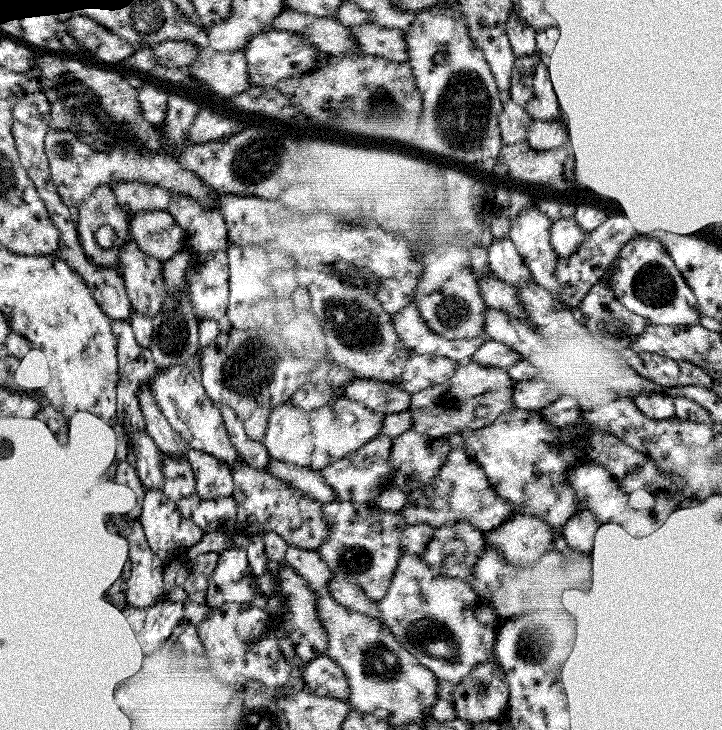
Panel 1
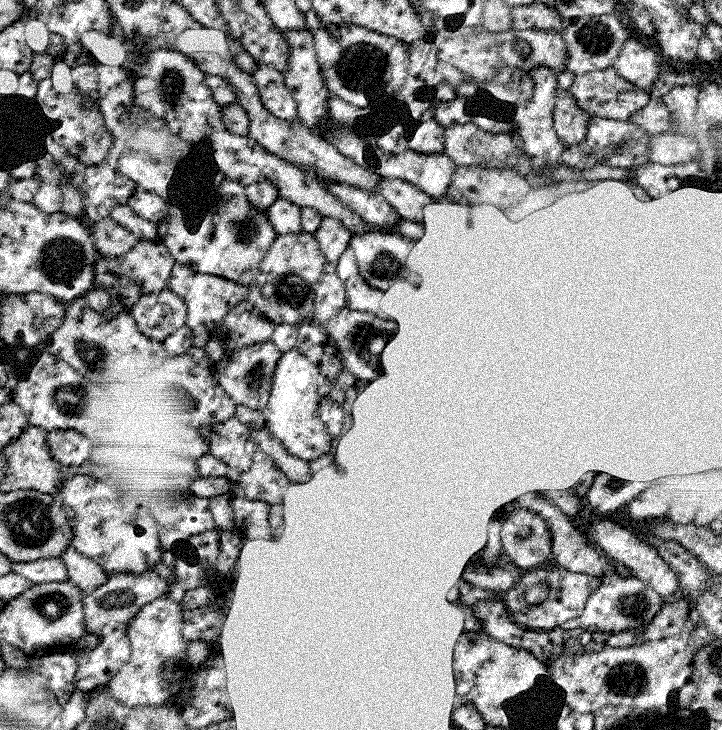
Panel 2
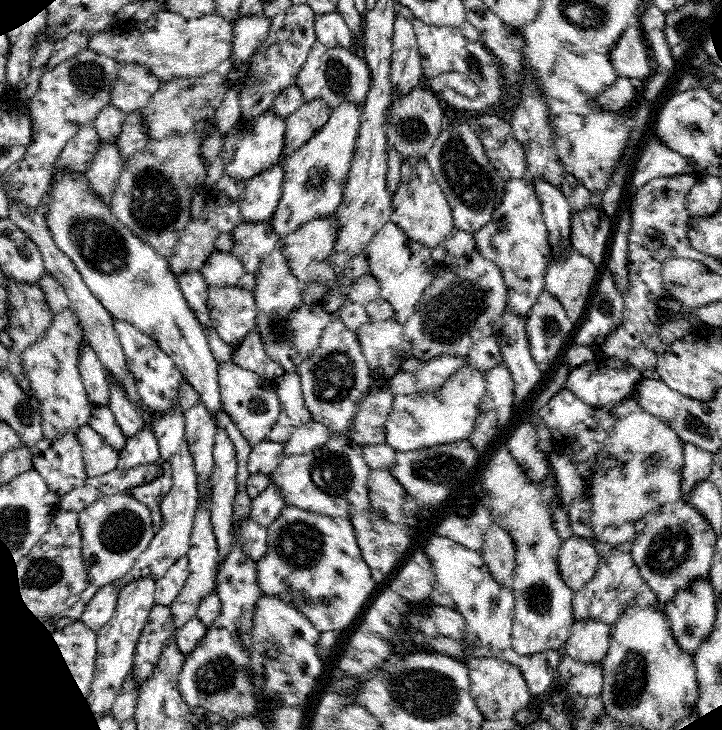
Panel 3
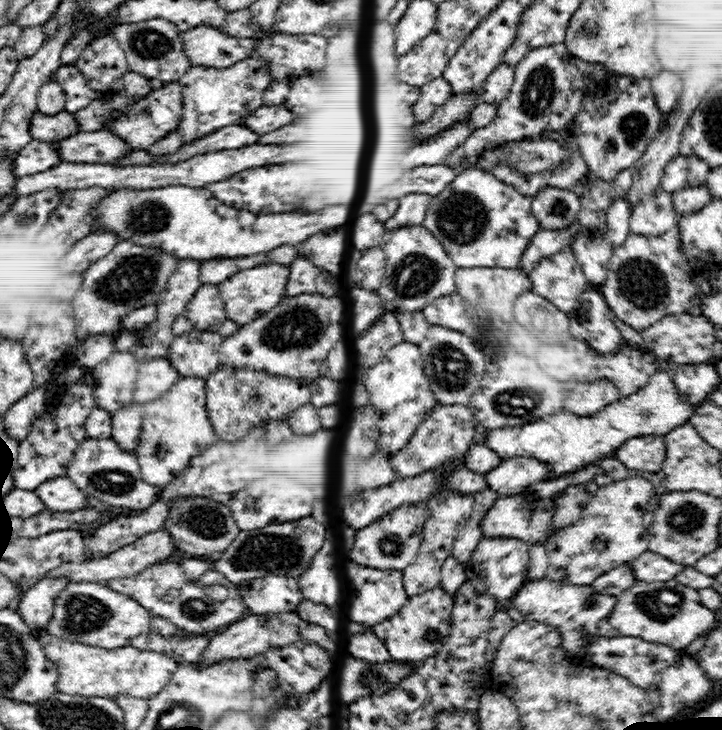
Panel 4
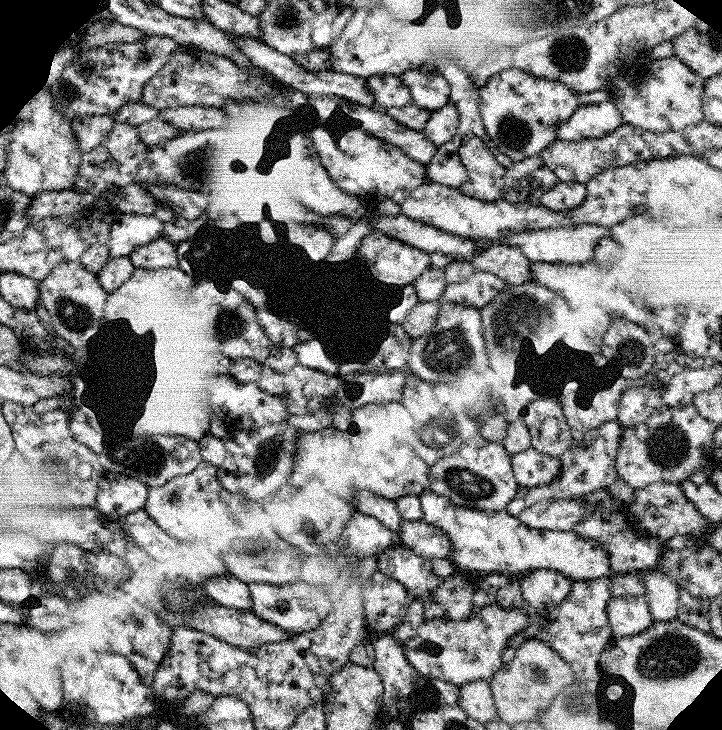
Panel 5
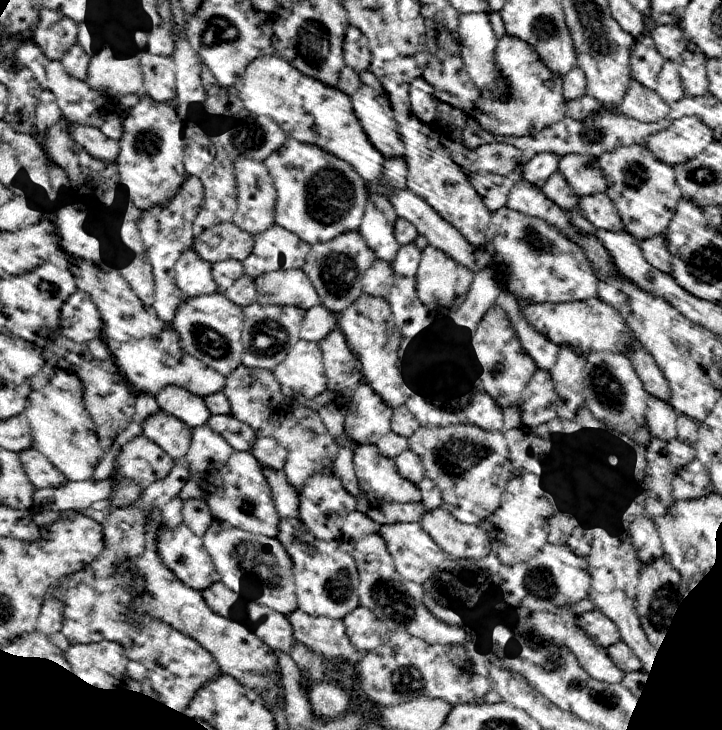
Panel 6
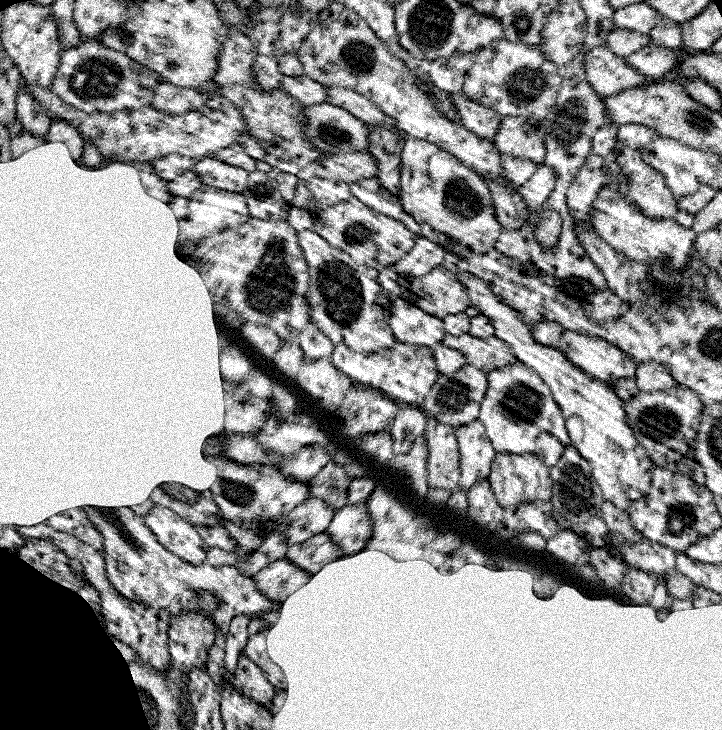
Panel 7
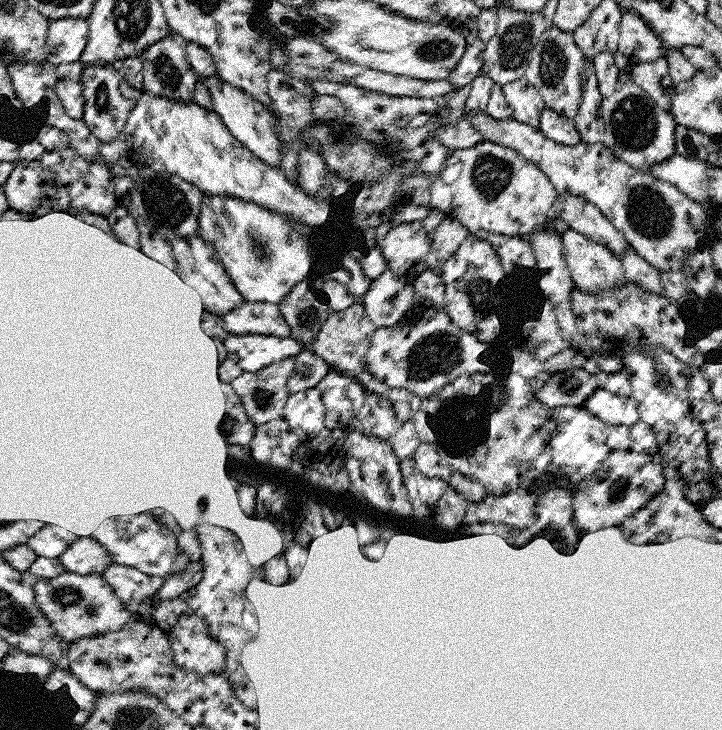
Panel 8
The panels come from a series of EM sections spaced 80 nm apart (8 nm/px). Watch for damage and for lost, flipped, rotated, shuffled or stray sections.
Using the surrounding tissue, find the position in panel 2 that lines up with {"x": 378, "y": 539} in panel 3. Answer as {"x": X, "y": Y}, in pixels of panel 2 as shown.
{"x": 225, "y": 296}

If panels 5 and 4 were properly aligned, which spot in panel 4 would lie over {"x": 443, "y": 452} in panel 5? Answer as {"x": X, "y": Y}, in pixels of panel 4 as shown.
{"x": 468, "y": 388}

